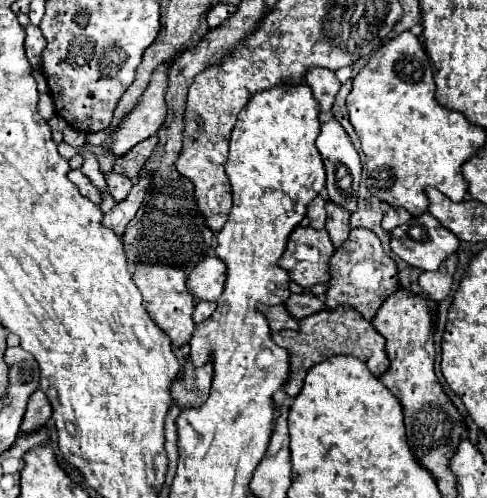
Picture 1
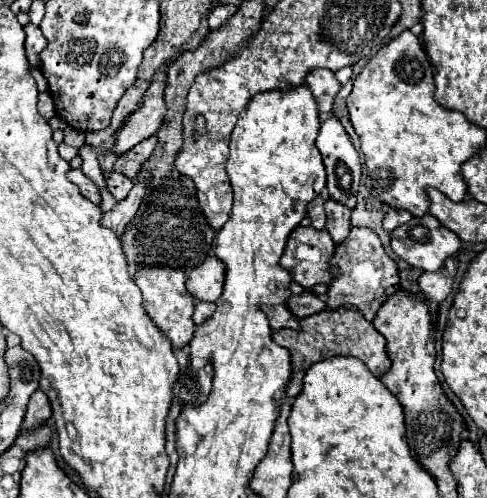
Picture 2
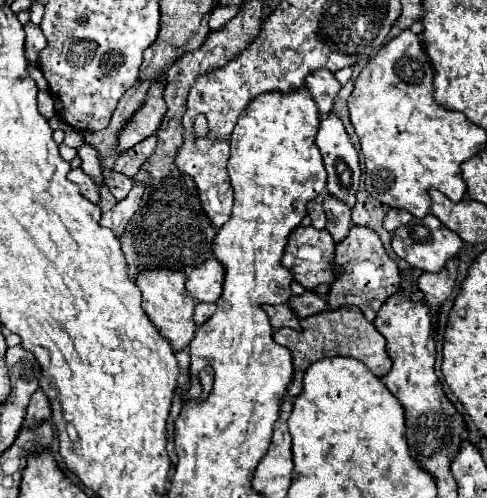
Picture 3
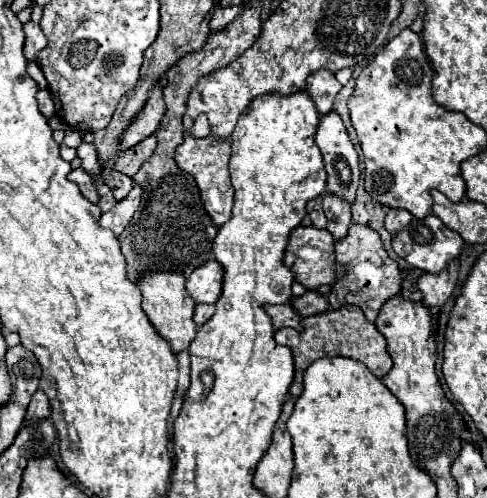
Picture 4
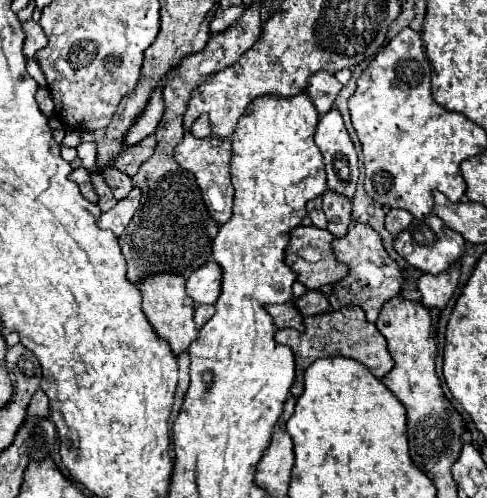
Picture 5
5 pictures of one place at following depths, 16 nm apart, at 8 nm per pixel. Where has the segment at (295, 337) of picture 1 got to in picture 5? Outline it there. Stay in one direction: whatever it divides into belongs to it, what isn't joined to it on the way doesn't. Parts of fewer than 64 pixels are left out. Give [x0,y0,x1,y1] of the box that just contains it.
[274,306,394,396]

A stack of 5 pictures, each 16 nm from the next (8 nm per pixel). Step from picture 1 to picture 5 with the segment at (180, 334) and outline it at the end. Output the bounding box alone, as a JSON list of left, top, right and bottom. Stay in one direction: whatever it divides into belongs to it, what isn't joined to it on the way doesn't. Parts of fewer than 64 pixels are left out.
[138,272,198,354]

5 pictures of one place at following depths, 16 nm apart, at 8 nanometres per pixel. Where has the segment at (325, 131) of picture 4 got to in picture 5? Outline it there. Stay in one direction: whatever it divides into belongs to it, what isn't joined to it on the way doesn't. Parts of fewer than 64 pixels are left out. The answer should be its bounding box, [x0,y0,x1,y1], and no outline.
[316,110,358,200]

